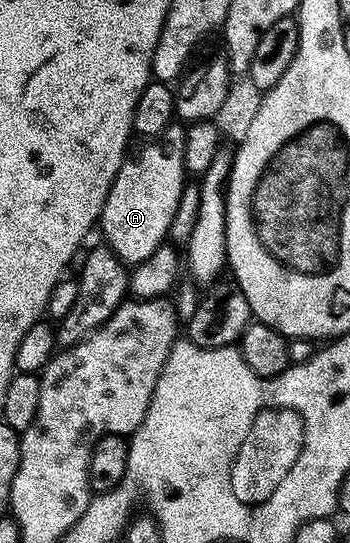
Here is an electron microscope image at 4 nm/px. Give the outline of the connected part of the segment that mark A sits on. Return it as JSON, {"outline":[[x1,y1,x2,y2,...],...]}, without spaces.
{"outline":[[174,122,161,133,150,139,137,153,126,155,121,161,121,168,117,171,115,182,107,194,107,202,101,211,99,232,105,235,104,243,126,266,143,262,150,254,155,254,161,244,166,243,171,218,175,218,175,210,179,210,179,198,187,183,187,173,183,162,183,146,185,145,185,128]]}

